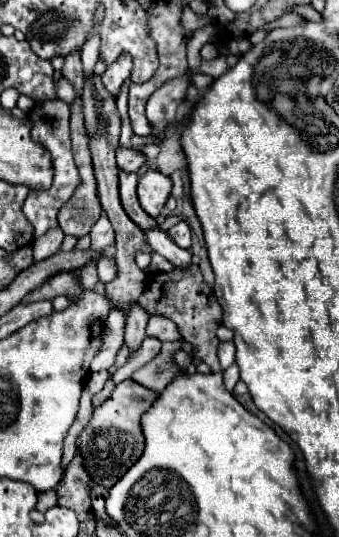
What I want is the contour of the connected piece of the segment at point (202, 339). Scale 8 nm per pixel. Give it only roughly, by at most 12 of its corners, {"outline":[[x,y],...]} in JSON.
{"outline":[[197,266],[151,274],[137,300],[221,372],[221,306]]}

